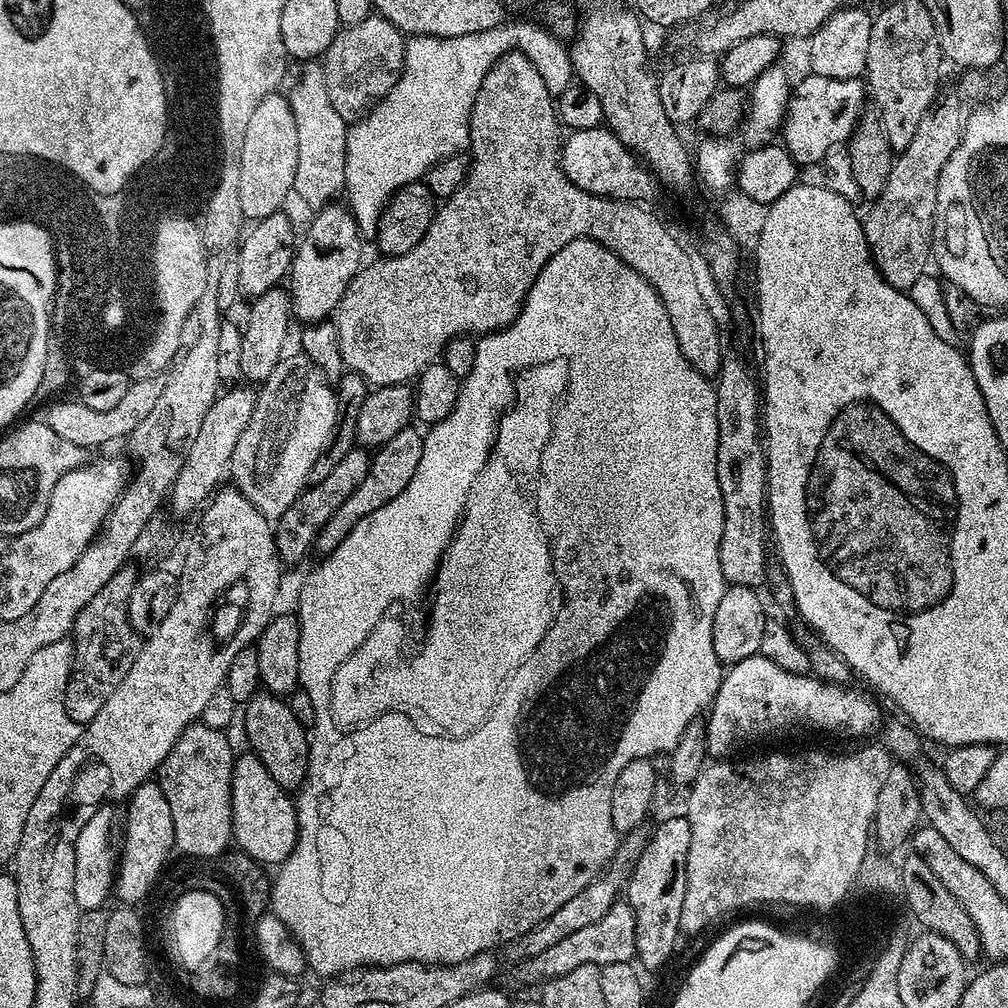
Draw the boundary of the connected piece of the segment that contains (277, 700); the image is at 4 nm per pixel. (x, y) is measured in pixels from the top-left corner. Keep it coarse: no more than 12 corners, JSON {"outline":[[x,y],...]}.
{"outline":[[287,699],[242,708],[251,755],[285,790],[308,769],[309,733]]}

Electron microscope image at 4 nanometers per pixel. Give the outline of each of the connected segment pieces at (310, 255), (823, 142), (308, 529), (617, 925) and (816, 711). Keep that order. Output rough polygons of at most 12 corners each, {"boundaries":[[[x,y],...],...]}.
{"boundaries":[[[326,205],[295,245],[290,312],[324,322],[362,267],[357,225]],[[806,75],[791,89],[782,143],[819,165],[858,127],[863,79]],[[352,447],[309,483],[275,521],[285,565],[313,551],[318,534],[374,464]],[[618,902],[598,922],[519,965],[547,982],[577,966],[635,957],[634,916]],[[761,654],[725,671],[708,756],[791,724],[864,736],[868,697]]]}

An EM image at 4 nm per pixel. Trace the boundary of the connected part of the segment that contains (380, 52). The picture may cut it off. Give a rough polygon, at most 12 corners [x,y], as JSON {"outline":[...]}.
{"outline":[[371,15],[341,27],[322,57],[343,118],[396,84],[405,37]]}

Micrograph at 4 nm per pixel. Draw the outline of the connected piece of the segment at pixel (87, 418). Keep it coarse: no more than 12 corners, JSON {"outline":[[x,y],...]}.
{"outline":[[130,384],[117,405],[57,399],[42,422],[88,450],[123,441],[154,410],[157,385]]}

